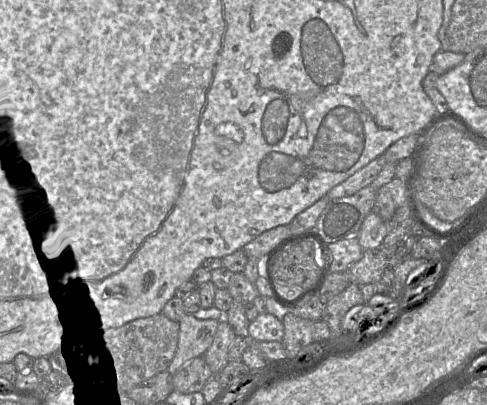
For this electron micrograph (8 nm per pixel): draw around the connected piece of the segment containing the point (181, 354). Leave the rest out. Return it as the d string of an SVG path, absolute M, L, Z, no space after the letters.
M184 313L179 320L177 349L167 371L173 375L192 359L202 357L210 347L218 326L218 320L197 319Z

